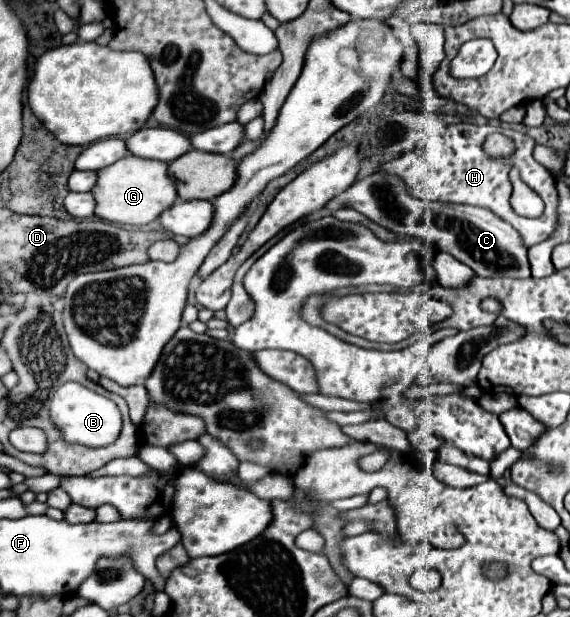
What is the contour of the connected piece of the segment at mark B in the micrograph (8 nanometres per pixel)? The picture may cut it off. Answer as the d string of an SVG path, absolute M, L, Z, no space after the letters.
M65 383L57 389L51 411L51 421L59 429L65 443L71 445L85 445L85 447L101 447L115 442L122 429L122 416L119 407L95 391L89 391L85 385L79 383Z

